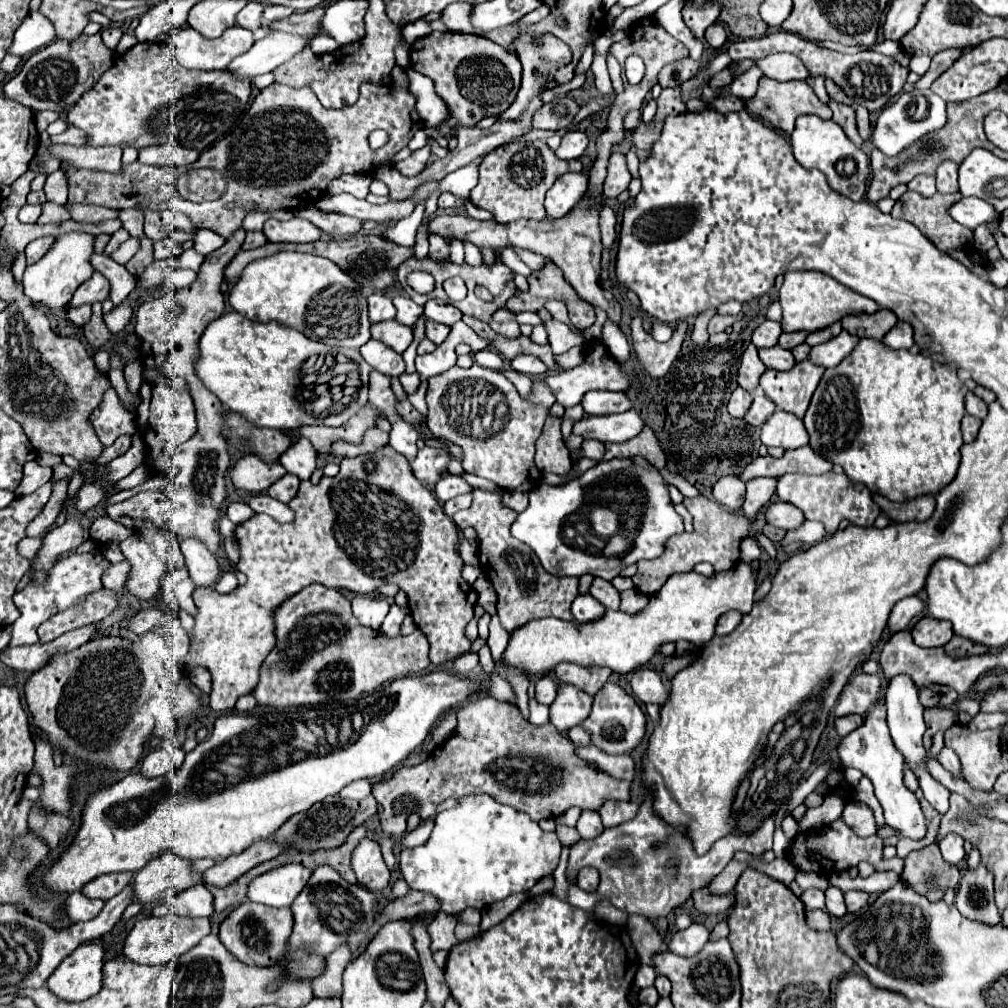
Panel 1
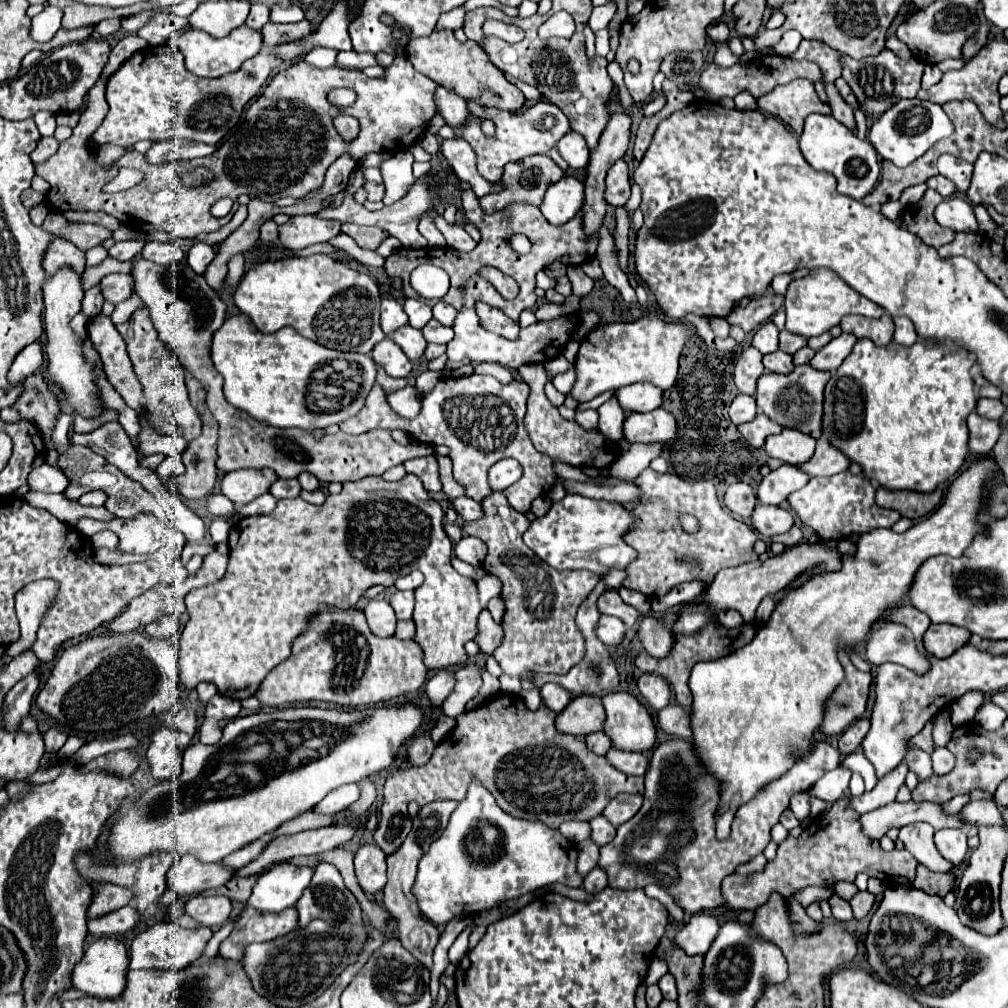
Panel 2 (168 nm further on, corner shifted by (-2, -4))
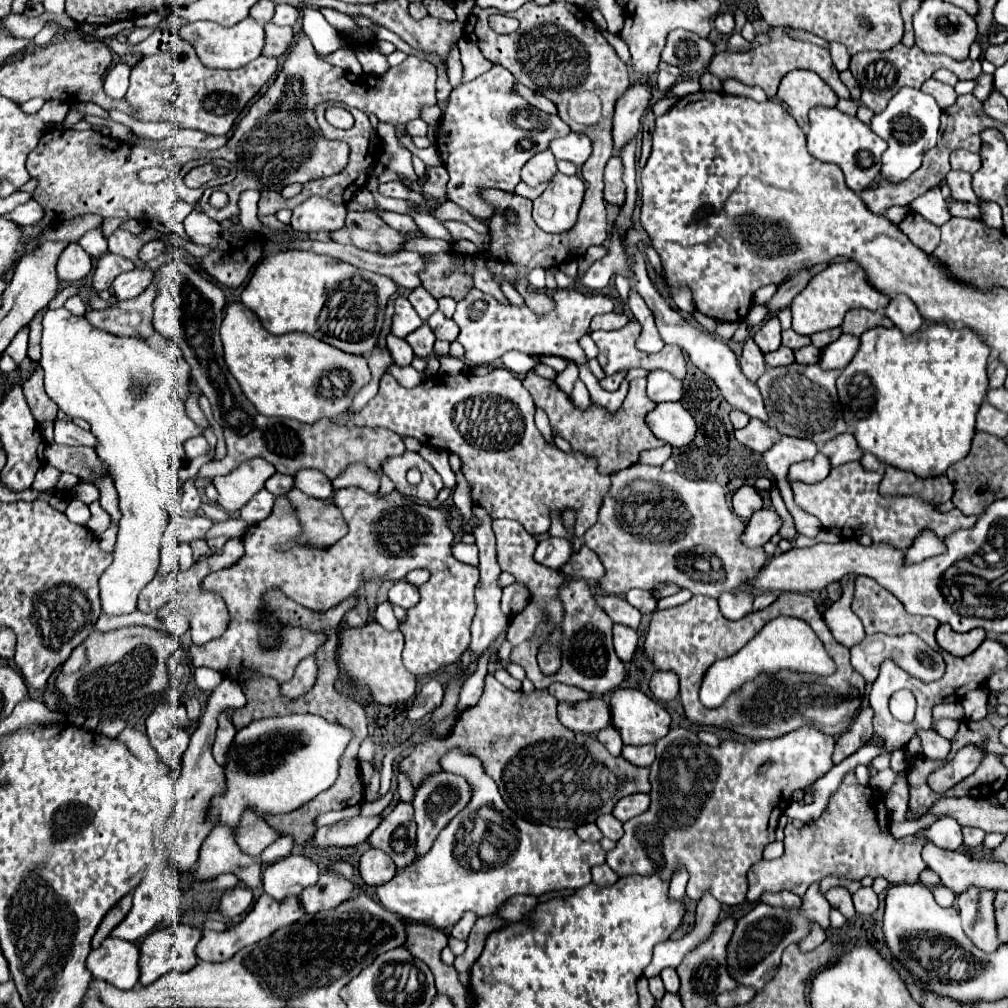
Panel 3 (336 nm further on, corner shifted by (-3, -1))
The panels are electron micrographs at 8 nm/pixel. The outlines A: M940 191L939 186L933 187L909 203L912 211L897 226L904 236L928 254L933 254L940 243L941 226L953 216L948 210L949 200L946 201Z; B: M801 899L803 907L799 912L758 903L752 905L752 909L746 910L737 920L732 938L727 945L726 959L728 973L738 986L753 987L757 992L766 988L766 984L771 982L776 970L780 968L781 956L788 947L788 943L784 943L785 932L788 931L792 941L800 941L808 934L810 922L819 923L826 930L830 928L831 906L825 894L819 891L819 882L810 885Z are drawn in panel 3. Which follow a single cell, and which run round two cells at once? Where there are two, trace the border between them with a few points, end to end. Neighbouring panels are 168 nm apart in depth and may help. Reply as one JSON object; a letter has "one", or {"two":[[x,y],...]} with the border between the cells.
{"A":{"two":[[912,211],[921,214],[930,222],[940,227]]},"B":"one"}

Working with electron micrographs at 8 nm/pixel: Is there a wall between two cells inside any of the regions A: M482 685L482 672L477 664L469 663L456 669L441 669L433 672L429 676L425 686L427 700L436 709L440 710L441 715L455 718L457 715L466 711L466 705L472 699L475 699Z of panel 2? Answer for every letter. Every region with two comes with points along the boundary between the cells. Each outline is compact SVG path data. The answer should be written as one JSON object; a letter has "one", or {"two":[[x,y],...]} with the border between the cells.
{"A":{"two":[[453,670],[455,683],[444,698],[440,710]]}}

